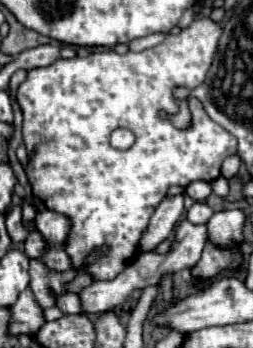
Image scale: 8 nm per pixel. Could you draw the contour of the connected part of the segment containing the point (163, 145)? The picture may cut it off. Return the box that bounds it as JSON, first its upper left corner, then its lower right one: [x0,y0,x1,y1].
[17,17,235,281]

